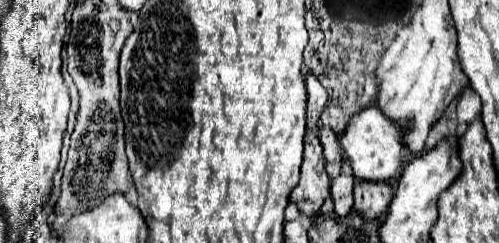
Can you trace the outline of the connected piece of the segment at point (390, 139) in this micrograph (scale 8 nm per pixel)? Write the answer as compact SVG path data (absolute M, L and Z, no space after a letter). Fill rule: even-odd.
M368 106L356 116L352 116L346 130L340 134L340 144L342 144L344 156L352 162L354 176L362 180L382 180L382 182L384 180L388 182L400 176L404 156L406 156L406 144L404 144L406 132L408 132L406 126L402 126L396 120L390 120L376 106Z

